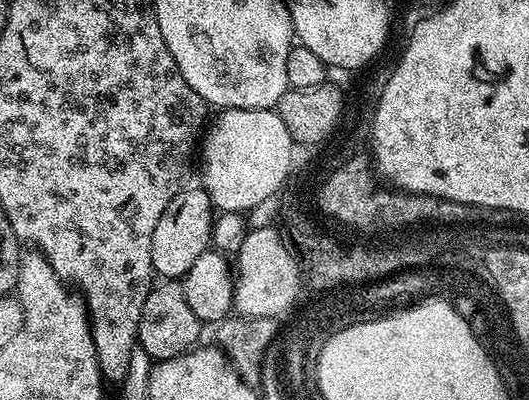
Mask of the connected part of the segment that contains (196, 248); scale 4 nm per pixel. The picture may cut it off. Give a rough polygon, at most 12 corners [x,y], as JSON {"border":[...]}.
{"border":[[204,187],[171,198],[151,238],[158,277],[183,278],[210,247]]}

